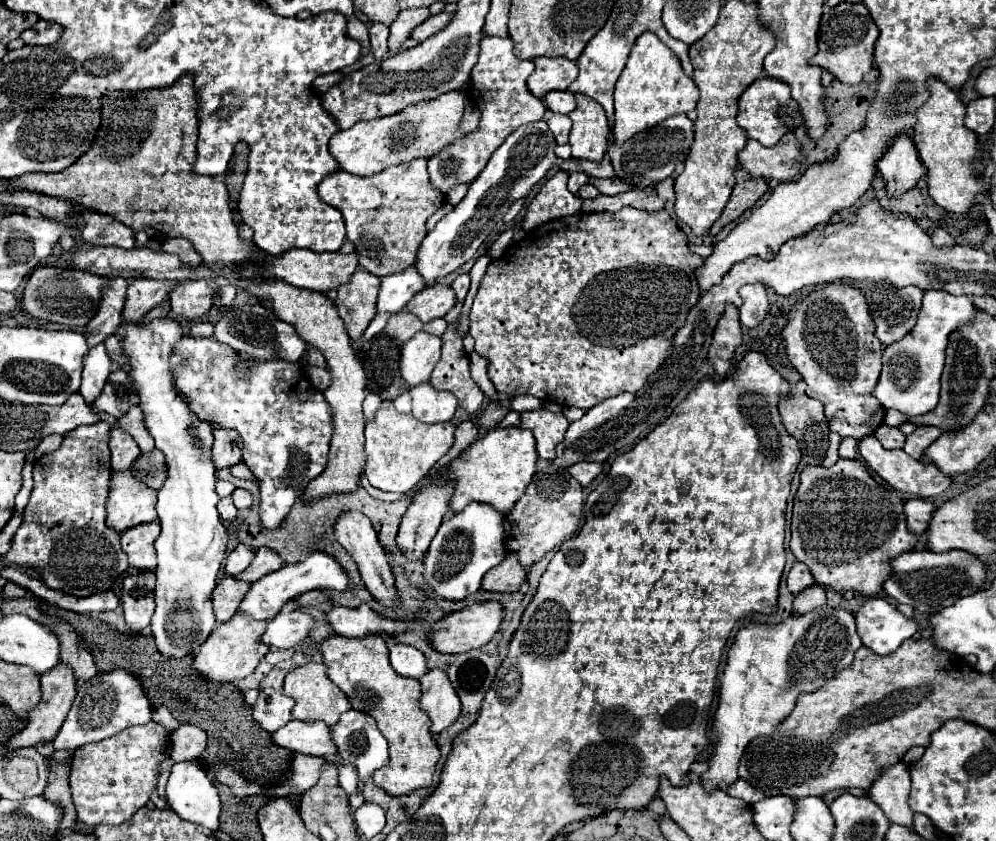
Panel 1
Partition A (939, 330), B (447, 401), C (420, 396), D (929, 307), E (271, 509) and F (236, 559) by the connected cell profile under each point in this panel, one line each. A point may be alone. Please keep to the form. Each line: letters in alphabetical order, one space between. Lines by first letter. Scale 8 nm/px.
A D
B C
E
F

